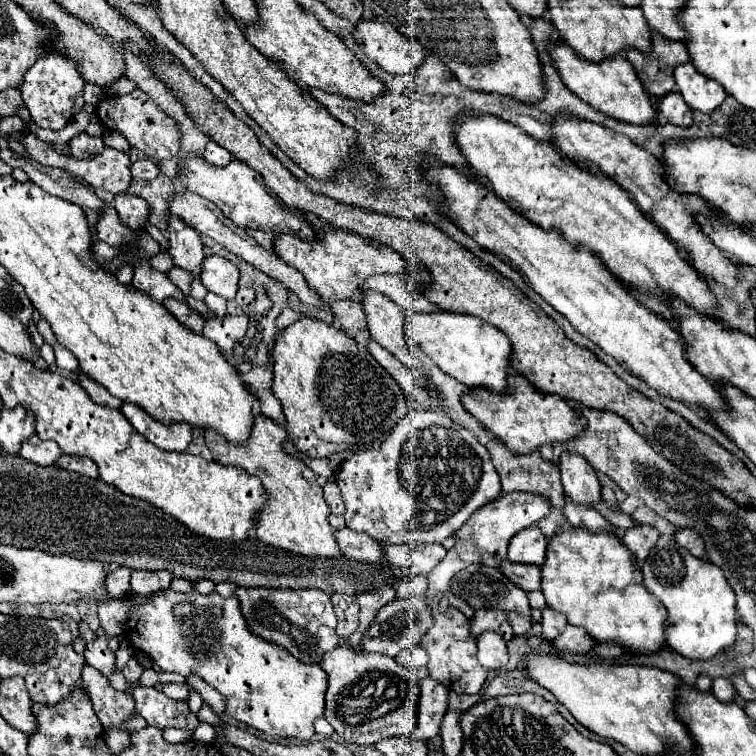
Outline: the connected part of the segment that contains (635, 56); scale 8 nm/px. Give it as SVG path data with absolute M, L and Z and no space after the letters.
M663 36L653 38L651 56L639 56L639 52L625 52L627 60L637 68L639 74L647 74L649 80L643 84L645 90L657 98L675 90L673 68L689 60L687 46L683 42L667 40Z

